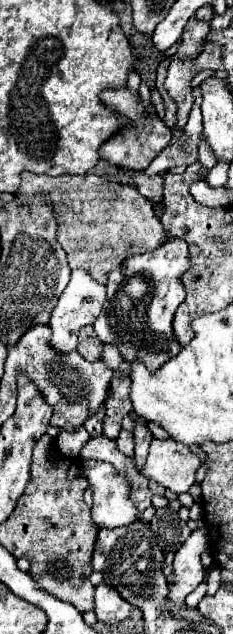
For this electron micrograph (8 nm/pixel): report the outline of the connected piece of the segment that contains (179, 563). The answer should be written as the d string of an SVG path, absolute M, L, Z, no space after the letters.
M195 530L187 542L175 552L173 580L169 582L169 600L179 608L185 608L185 596L191 594L203 580L205 570L201 566L201 554L209 548L205 530Z

